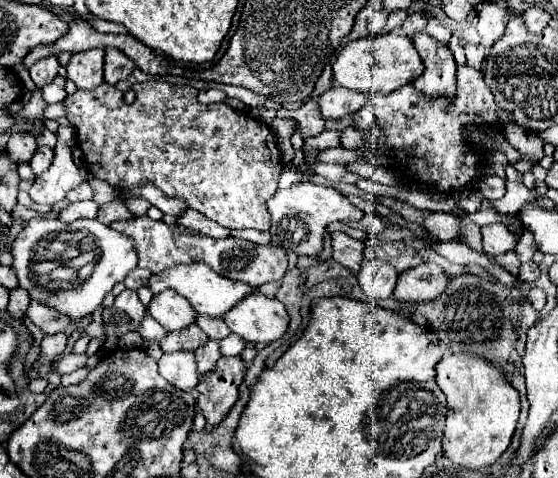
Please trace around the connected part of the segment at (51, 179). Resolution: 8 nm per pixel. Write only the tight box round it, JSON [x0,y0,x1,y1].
[30,126,88,204]

